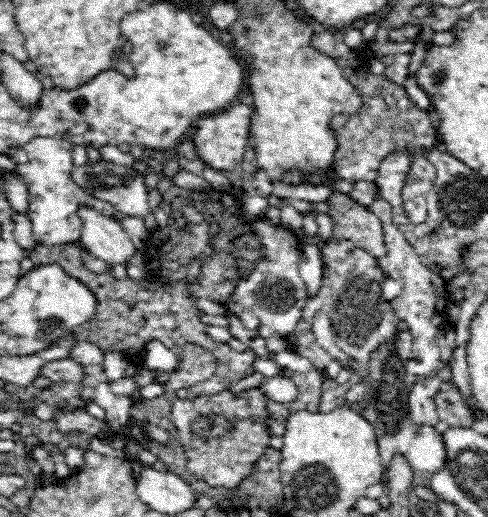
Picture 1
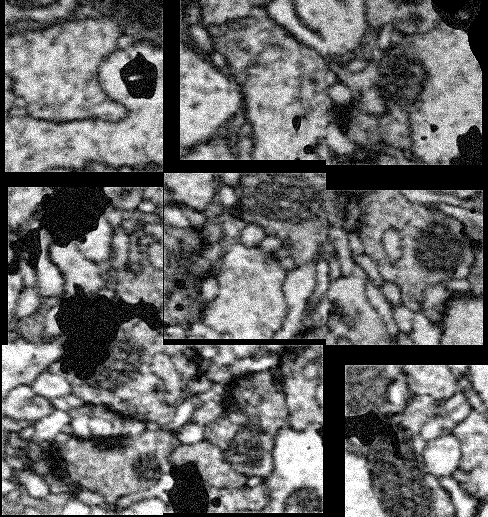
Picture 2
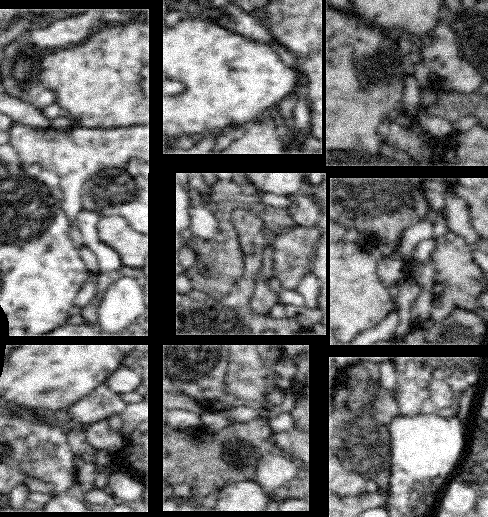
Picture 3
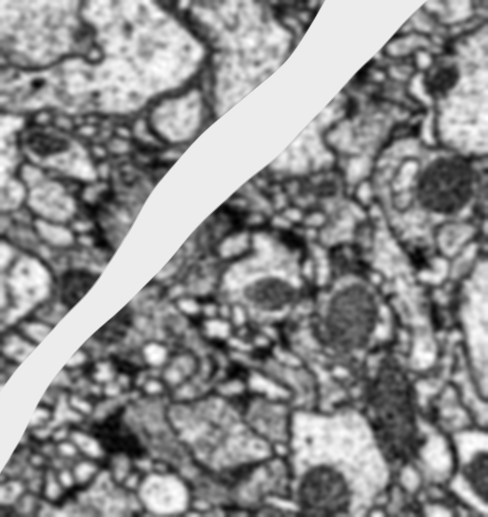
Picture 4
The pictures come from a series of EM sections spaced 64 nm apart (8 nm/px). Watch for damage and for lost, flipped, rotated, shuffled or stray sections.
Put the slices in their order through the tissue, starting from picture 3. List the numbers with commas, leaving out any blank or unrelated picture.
3, 2, 4, 1

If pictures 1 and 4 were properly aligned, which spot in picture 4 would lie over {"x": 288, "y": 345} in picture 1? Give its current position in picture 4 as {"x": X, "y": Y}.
{"x": 281, "y": 342}

